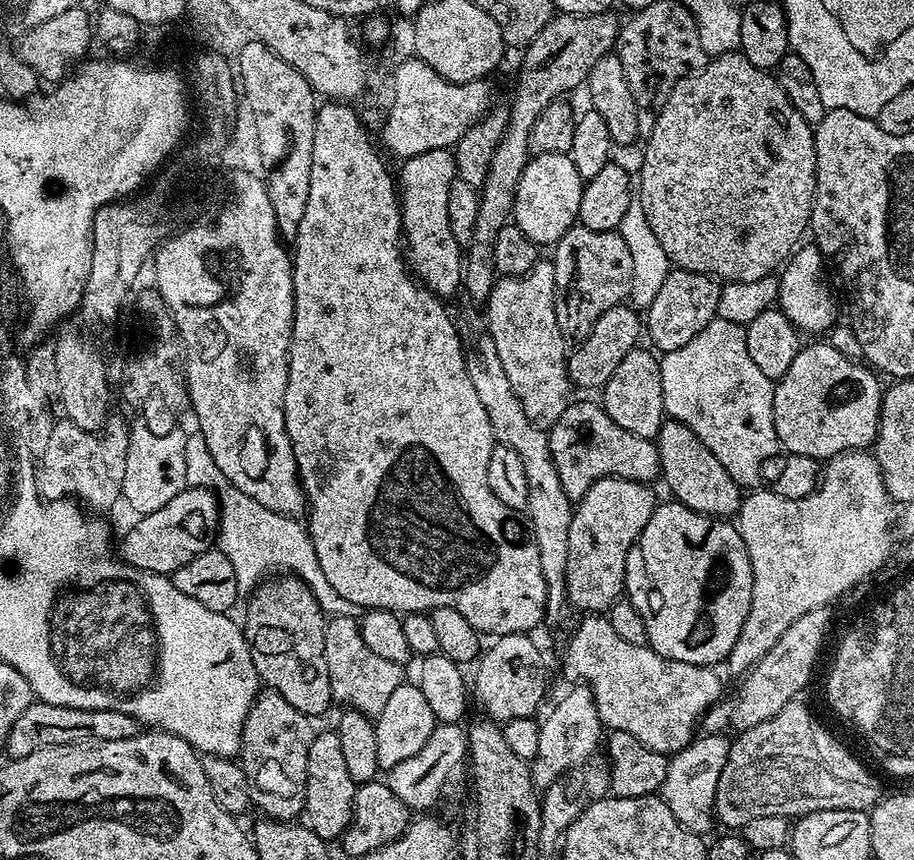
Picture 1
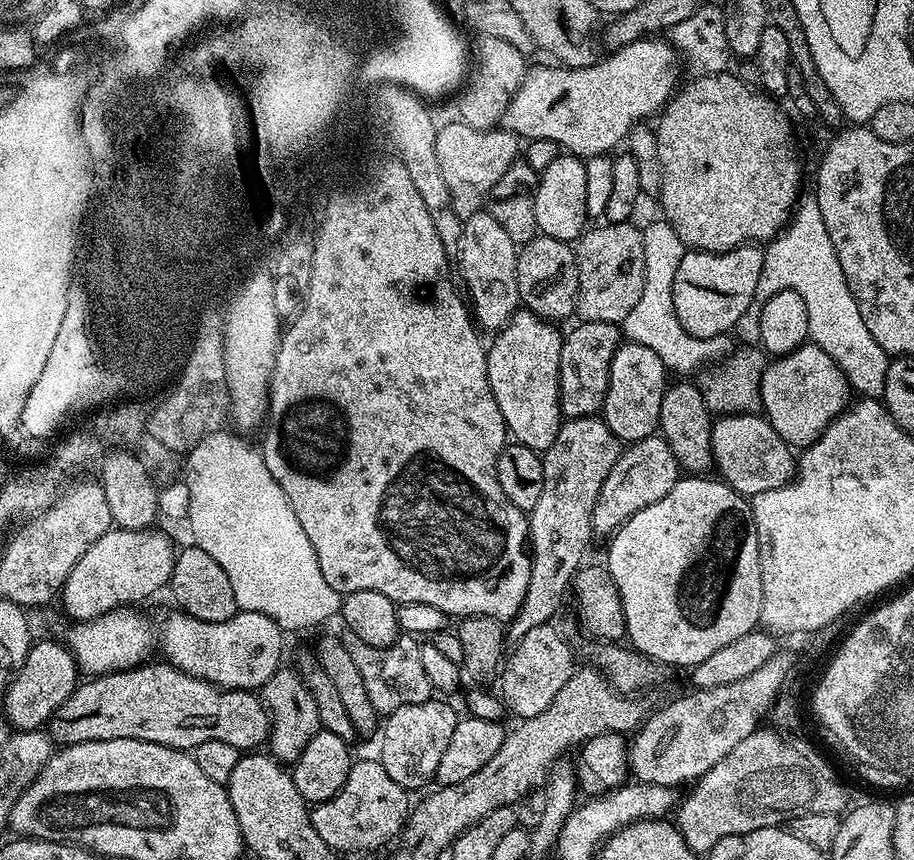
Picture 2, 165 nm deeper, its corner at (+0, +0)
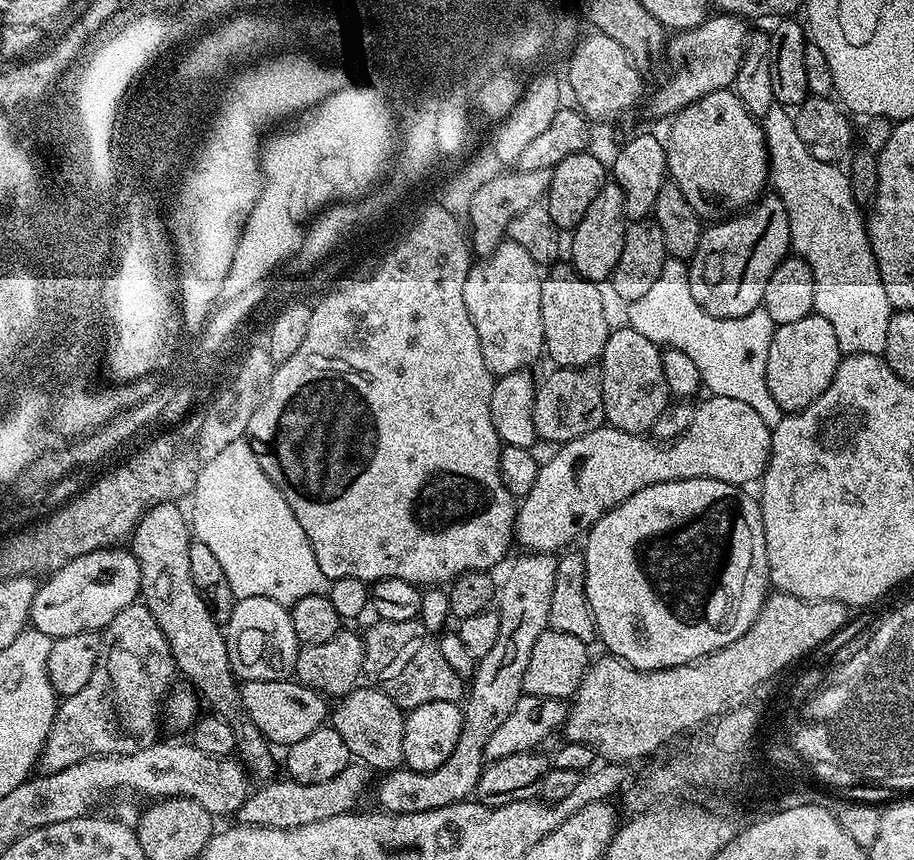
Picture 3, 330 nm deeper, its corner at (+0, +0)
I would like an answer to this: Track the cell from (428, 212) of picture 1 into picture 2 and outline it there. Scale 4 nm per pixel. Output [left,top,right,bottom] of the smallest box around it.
[436,123,522,222]

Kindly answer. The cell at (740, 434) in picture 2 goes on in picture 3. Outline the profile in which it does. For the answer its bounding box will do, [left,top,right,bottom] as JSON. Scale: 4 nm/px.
[514,395,772,553]

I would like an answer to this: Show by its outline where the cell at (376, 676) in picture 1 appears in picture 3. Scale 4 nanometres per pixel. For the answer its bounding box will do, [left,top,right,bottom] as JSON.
[362,618,465,710]

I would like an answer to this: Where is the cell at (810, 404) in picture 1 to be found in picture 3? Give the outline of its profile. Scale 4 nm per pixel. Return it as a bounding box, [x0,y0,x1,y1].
[766,314,841,413]

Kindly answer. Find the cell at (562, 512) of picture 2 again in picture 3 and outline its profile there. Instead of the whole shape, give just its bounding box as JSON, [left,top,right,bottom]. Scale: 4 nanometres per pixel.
[376,550,557,812]

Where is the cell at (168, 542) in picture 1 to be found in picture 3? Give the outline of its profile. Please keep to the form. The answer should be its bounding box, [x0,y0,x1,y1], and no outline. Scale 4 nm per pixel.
[29,546,140,639]

